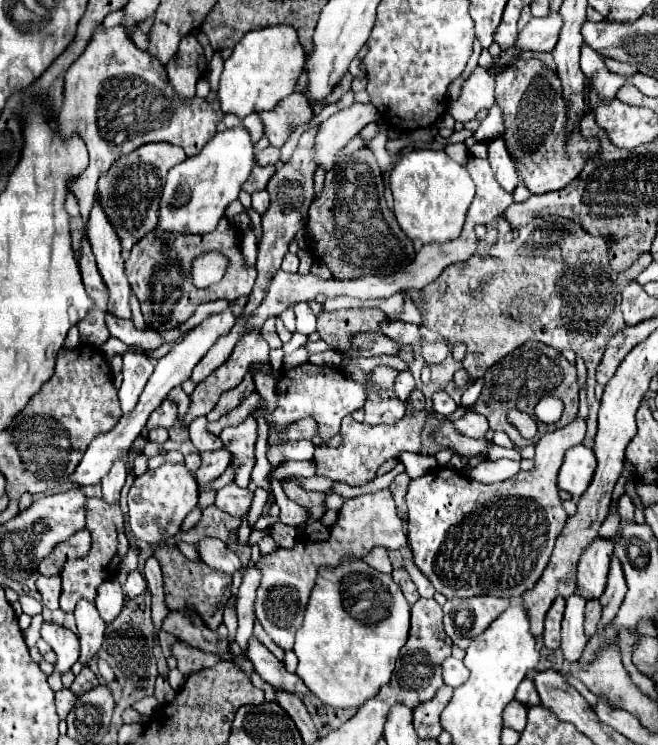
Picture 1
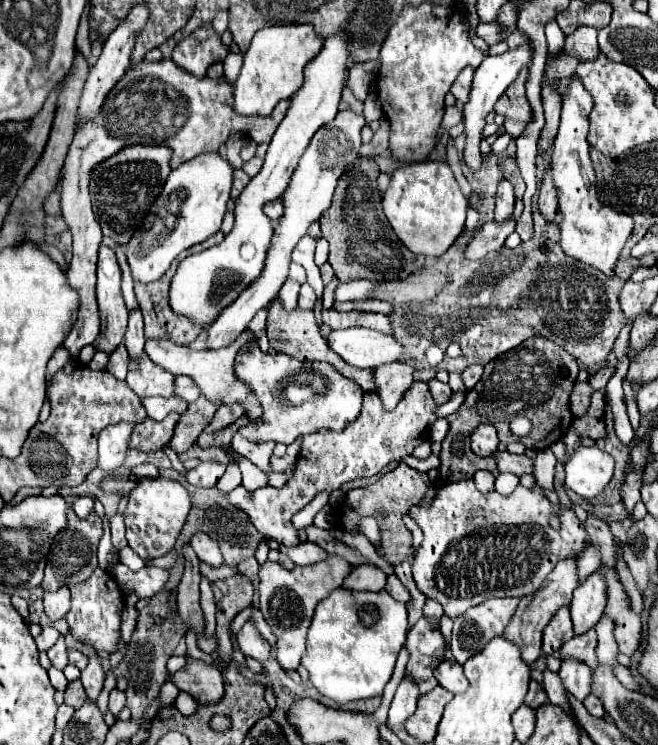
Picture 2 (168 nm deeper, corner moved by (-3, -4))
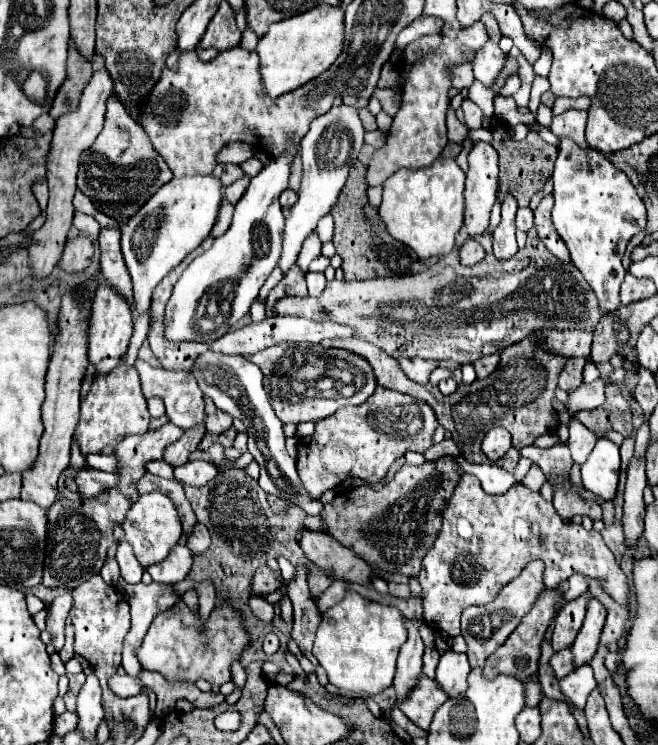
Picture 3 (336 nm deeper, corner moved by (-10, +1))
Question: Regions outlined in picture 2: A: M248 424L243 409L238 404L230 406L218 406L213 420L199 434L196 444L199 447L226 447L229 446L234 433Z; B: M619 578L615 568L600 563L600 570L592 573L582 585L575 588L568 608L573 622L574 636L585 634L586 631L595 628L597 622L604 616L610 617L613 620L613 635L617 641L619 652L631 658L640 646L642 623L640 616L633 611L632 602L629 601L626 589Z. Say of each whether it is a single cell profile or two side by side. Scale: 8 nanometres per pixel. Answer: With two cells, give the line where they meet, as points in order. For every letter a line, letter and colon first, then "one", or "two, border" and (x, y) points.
A: two, border (243, 416), (239, 416), (218, 430), (204, 432)
B: two, border (600, 570), (606, 594), (604, 615)

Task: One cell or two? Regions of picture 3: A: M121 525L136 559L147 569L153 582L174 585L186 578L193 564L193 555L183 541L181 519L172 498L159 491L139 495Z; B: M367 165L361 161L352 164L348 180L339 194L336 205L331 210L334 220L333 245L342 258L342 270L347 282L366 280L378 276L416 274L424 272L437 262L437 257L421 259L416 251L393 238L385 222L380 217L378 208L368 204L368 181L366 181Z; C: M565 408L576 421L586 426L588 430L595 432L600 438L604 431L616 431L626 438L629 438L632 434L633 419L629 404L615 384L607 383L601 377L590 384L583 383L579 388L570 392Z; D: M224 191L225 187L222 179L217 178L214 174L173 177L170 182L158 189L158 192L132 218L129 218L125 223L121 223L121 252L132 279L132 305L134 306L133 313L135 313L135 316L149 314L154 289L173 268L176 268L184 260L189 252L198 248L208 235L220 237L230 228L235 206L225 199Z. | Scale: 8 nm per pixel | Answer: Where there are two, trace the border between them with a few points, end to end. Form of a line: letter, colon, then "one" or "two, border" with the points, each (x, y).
A: two, border (182, 541), (175, 545), (166, 557), (152, 563), (147, 568)
B: one
C: two, border (607, 383), (604, 386), (604, 401), (602, 403), (591, 409), (579, 409), (572, 414)
D: two, border (225, 199), (220, 203), (214, 226), (210, 232), (211, 234)

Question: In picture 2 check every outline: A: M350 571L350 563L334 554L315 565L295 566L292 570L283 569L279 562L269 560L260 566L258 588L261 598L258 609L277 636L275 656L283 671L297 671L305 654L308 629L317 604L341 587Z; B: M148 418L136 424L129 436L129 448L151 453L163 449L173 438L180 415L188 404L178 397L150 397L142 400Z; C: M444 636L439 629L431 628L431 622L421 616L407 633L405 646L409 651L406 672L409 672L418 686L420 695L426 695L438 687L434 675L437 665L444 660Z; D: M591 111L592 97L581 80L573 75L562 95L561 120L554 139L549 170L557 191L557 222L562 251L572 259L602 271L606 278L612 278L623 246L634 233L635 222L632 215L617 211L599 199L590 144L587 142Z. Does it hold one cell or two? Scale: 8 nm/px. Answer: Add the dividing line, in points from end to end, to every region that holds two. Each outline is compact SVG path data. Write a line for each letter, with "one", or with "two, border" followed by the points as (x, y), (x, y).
A: one
B: two, border (179, 416), (175, 411), (171, 411), (160, 420), (148, 418)
C: one
D: one

